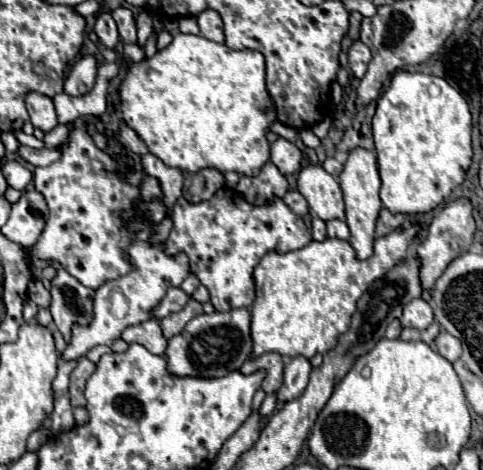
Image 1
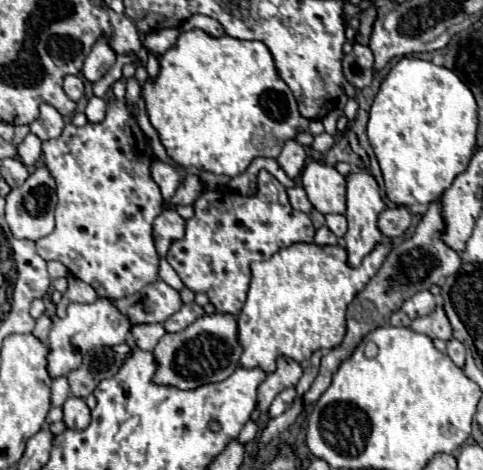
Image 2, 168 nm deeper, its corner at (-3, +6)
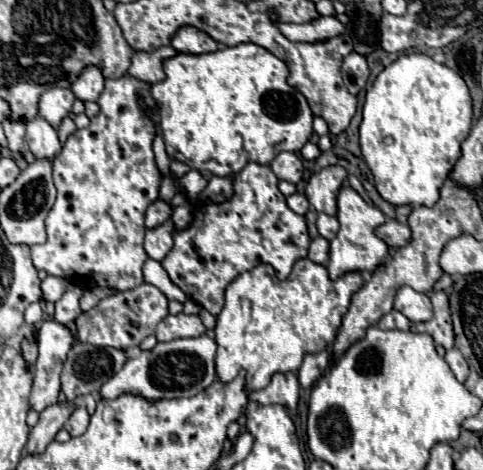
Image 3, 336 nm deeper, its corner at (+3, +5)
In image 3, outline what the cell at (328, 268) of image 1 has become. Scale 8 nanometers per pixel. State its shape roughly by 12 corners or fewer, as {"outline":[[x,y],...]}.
{"outline":[[243,272],[217,316],[217,378],[247,390],[337,336],[361,272]]}

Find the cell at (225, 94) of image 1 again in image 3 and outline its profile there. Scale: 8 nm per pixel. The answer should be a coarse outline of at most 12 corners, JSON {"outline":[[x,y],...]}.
{"outline":[[245,42],[151,84],[169,158],[213,176],[313,134],[289,68]]}

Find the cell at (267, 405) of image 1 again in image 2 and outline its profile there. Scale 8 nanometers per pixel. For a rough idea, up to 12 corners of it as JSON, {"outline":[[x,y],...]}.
{"outline":[[250,420],[243,427],[237,440],[247,444],[258,435],[259,426]]}

